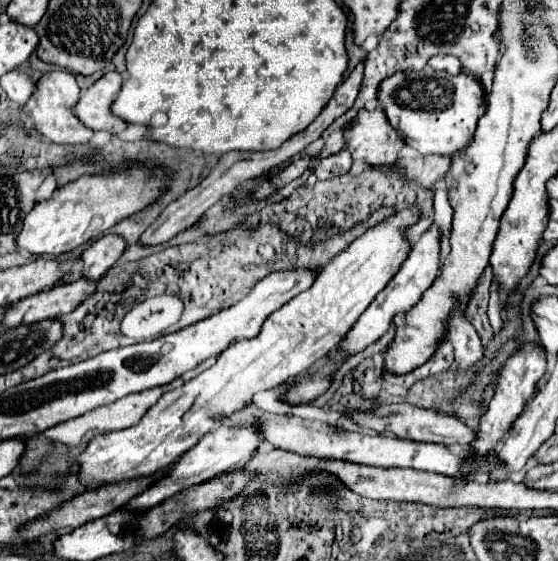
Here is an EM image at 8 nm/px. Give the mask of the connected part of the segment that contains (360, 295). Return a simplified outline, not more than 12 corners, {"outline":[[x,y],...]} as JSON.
{"outline":[[409,207],[369,229],[257,337],[95,435],[81,485],[149,477],[259,389],[341,343],[405,261]]}

